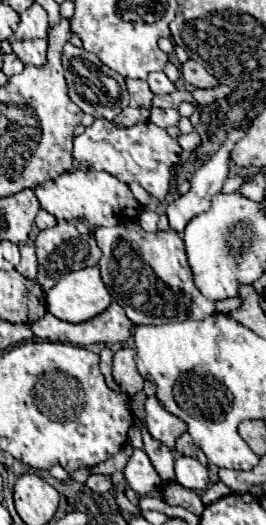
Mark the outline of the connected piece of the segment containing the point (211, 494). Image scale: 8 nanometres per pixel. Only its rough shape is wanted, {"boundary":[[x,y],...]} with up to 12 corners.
{"boundary":[[216,482],[202,494],[208,506],[228,494],[222,482]]}

